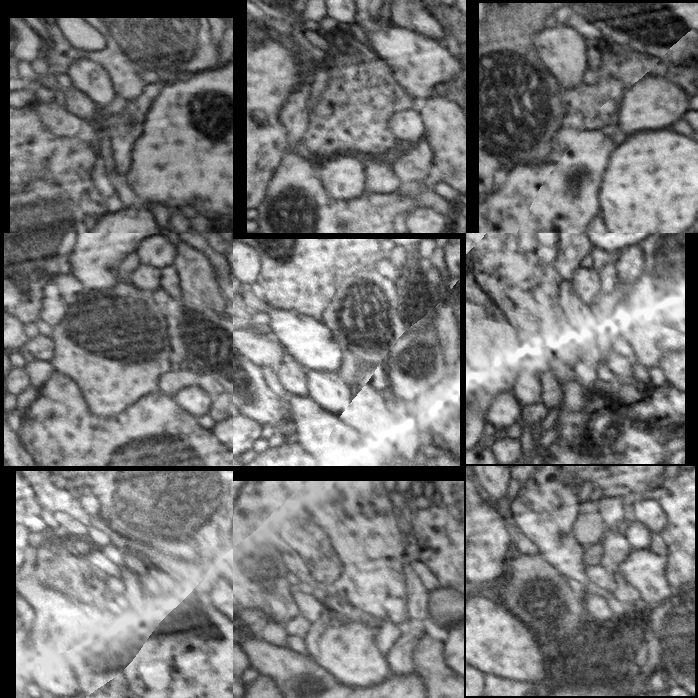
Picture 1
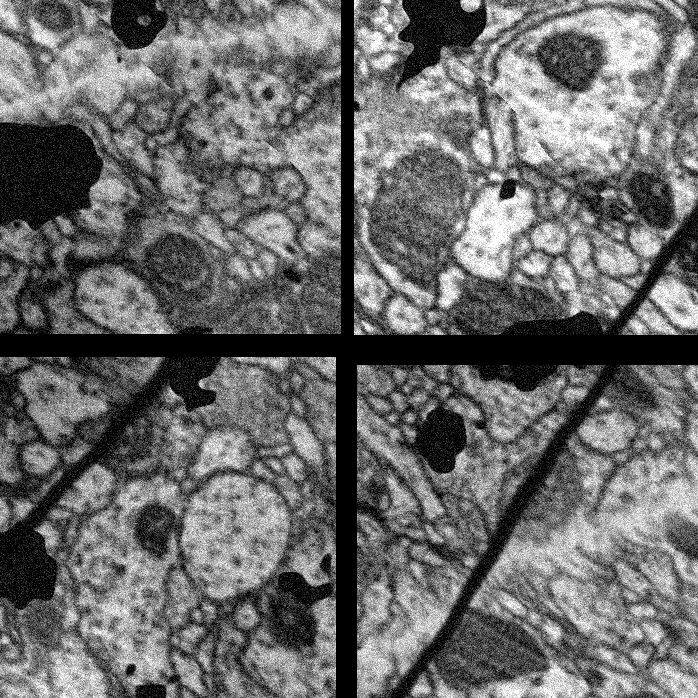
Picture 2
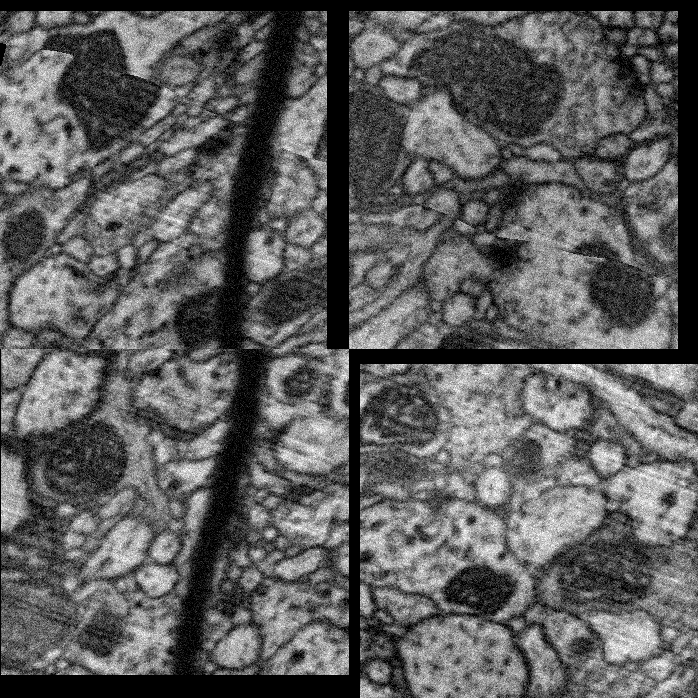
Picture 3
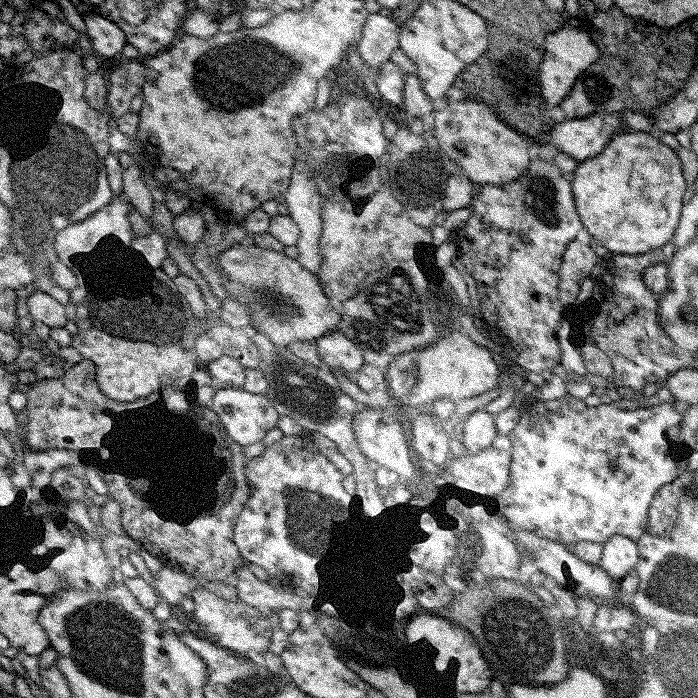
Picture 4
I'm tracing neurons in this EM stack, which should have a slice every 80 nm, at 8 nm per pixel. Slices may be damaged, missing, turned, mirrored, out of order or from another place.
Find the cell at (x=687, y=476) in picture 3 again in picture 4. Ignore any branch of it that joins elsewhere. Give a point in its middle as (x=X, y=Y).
(x=442, y=37)

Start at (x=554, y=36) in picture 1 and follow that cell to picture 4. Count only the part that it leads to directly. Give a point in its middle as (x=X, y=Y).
(x=569, y=51)

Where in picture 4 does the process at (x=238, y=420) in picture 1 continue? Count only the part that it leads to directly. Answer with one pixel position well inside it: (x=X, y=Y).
(x=248, y=417)

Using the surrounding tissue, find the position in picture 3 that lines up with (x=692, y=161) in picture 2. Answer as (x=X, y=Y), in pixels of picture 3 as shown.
(x=540, y=389)

